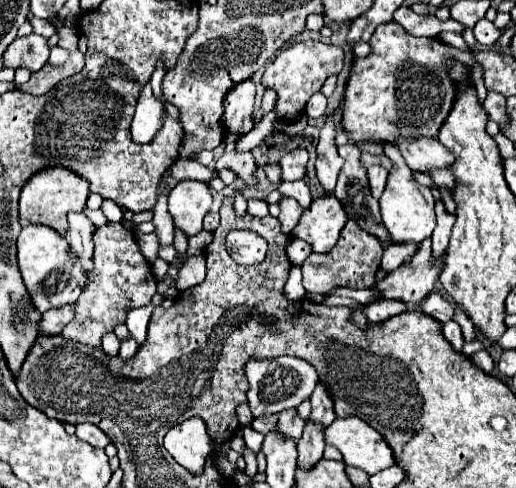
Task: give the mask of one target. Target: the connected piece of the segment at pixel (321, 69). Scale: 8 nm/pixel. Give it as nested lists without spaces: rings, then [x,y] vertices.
[[[316,40],[300,42],[296,46],[290,46],[288,50],[280,52],[266,66],[266,72],[262,76],[262,86],[266,90],[270,88],[276,92],[274,108],[278,112],[278,118],[284,122],[292,122],[292,120],[300,118],[310,96],[322,88],[322,84],[328,76],[336,76],[342,70],[342,62],[344,62],[344,52],[340,46],[324,44],[324,42],[316,42]]]

